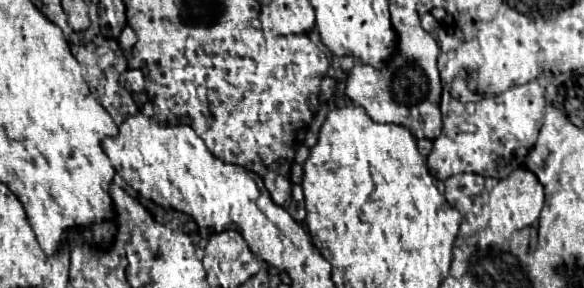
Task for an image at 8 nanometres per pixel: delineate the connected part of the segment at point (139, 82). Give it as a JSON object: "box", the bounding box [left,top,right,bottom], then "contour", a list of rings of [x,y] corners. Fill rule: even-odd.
{"box":[120,69,146,89],"contour":[[[128,69],[126,73],[122,73],[122,77],[120,77],[120,81],[124,83],[124,85],[128,85],[130,89],[144,89],[144,85],[146,85],[146,75],[140,71],[140,69]]]}

